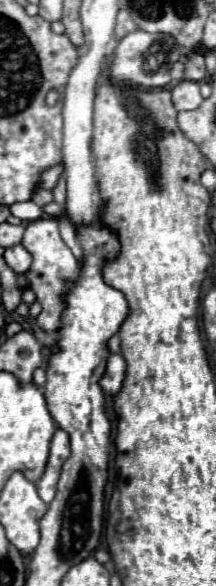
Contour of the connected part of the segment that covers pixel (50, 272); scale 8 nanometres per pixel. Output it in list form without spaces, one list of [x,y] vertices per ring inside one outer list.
[[[43,216],[39,220],[33,220],[27,224],[25,228],[25,234],[23,234],[23,240],[21,244],[25,246],[25,250],[31,254],[33,262],[31,262],[31,268],[27,270],[27,280],[29,280],[29,286],[35,290],[37,294],[37,300],[41,302],[43,310],[41,314],[35,318],[37,326],[43,328],[45,332],[49,334],[57,334],[57,330],[61,328],[61,316],[63,316],[63,310],[65,310],[65,302],[63,302],[63,296],[73,288],[73,284],[77,282],[79,278],[79,264],[75,260],[75,256],[71,254],[71,250],[65,246],[61,234],[59,234],[59,224],[55,218],[49,218],[49,216]]]

